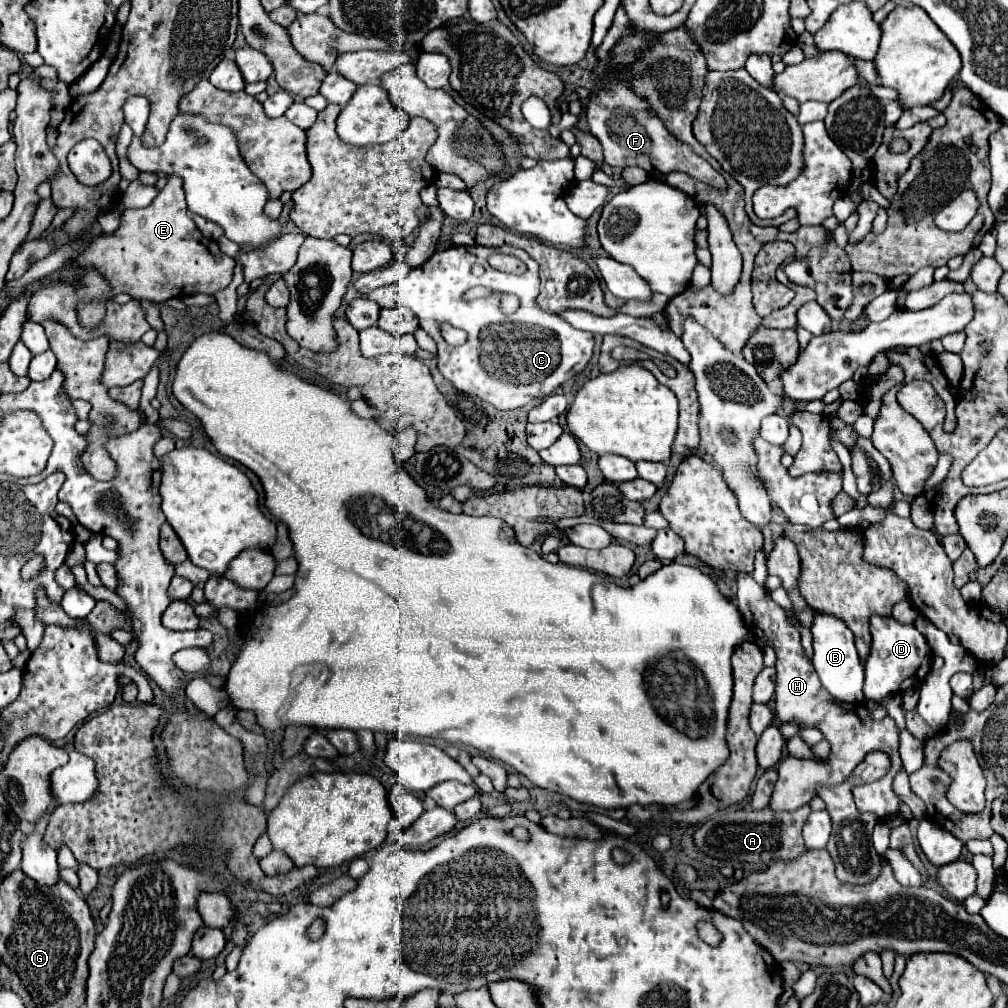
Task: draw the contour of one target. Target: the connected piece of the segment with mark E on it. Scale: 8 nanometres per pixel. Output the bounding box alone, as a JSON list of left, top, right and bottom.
[76,176,236,302]

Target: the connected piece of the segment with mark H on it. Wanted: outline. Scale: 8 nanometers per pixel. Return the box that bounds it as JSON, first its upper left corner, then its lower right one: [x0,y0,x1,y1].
[736,572,902,818]

